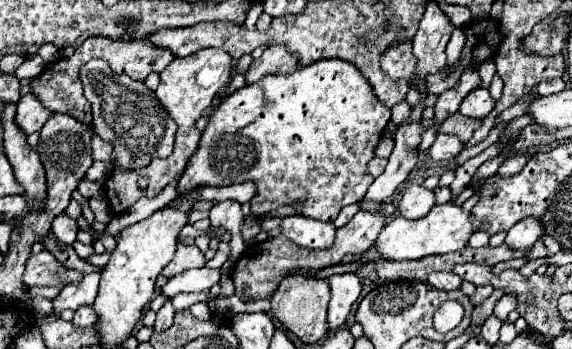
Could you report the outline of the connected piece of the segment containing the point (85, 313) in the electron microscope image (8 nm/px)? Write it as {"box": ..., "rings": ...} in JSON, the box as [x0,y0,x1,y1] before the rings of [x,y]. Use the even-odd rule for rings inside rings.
{"box":[72,307,96,327],"rings":[[[80,307],[76,313],[74,313],[74,319],[72,319],[72,325],[74,327],[90,327],[94,323],[96,315],[94,315],[94,309],[92,307]]]}

